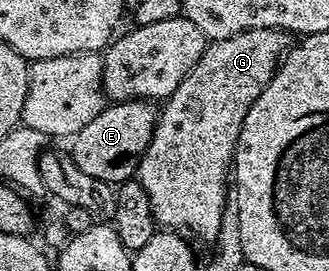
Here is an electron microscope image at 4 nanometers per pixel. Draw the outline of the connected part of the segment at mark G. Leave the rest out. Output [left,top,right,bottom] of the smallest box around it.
[136,28,288,242]

